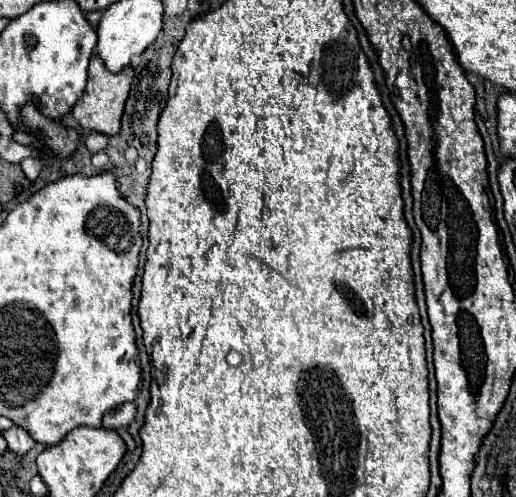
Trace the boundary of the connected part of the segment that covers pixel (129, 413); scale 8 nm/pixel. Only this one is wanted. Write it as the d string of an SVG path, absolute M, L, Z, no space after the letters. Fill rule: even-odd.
M127 402L127 404L121 404L117 406L117 410L111 410L109 414L105 414L103 418L103 428L107 430L119 430L119 428L127 428L133 418L135 418L135 404L133 402Z

